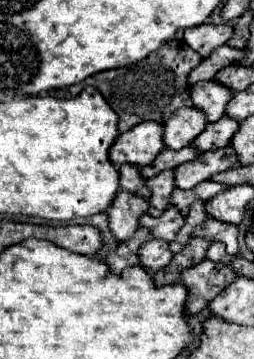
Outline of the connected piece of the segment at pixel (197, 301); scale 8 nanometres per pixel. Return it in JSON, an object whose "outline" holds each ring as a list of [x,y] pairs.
{"outline":[[[202,260],[200,264],[184,270],[182,280],[190,292],[186,312],[198,314],[206,310],[212,298],[216,298],[218,292],[224,290],[224,286],[232,284],[236,276],[238,274],[230,266],[212,260]]]}

